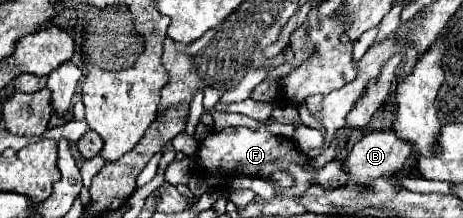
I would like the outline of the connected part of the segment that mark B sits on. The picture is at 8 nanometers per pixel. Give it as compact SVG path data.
M394 129L370 131L350 151L344 167L352 173L352 183L370 185L378 177L396 175L412 153L410 143L396 137Z

